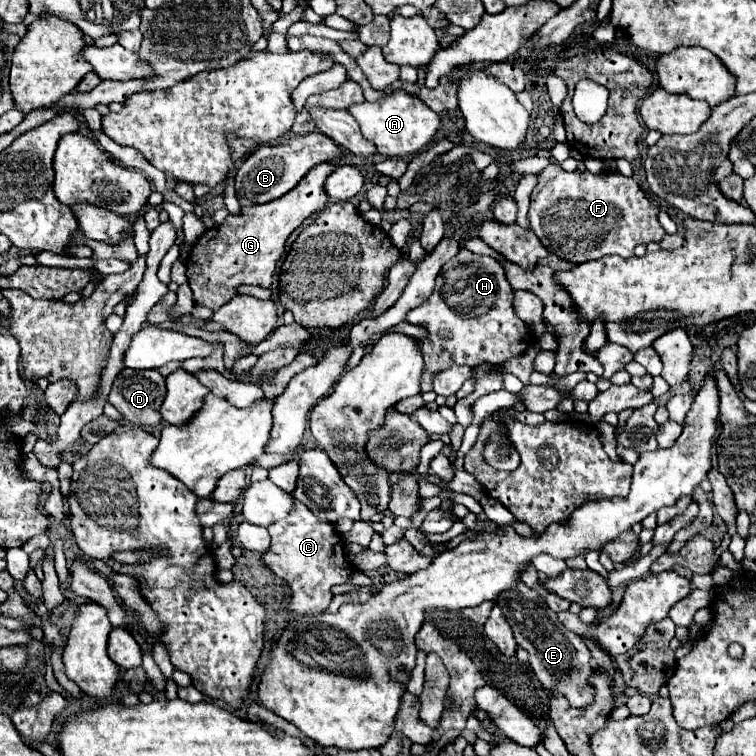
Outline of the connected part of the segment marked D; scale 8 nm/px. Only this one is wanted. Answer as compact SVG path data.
M142 370L142 372L134 372L132 376L124 376L120 374L110 390L108 402L112 406L116 406L124 420L142 426L142 428L156 428L160 424L160 406L164 402L166 396L166 384L164 384L164 376L158 370Z

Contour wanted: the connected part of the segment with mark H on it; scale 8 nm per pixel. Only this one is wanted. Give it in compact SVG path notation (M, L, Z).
M460 248L458 256L446 262L436 276L432 296L418 308L412 308L404 318L428 332L428 338L416 340L424 356L422 392L432 390L432 378L454 364L470 368L480 364L502 366L506 360L524 354L532 344L532 338L528 326L516 316L512 302L514 288L510 286L504 268L490 256Z

